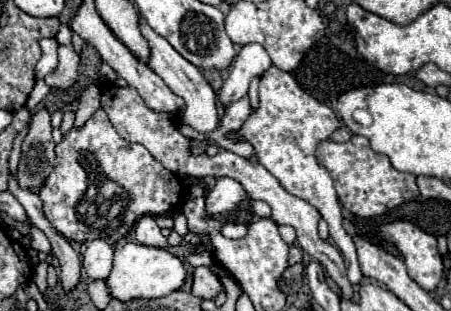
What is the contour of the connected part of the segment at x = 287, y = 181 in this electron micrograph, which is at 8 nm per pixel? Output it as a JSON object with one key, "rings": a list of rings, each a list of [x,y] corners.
{"rings":[[[274,65],[261,76],[258,93],[258,109],[244,121],[244,125],[236,133],[246,137],[254,145],[258,163],[264,165],[290,195],[304,199],[306,203],[310,203],[320,211],[320,215],[328,223],[332,241],[348,261],[350,283],[358,285],[362,281],[362,271],[358,267],[354,241],[350,239],[350,235],[346,235],[346,229],[342,227],[344,217],[342,217],[340,203],[334,197],[332,177],[324,167],[316,163],[316,155],[314,155],[316,145],[322,139],[328,139],[340,127],[340,119],[328,105],[316,101],[312,95],[302,91],[290,73],[280,71]]]}

